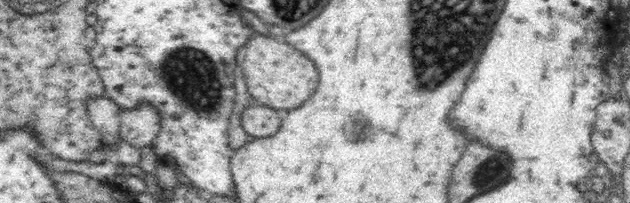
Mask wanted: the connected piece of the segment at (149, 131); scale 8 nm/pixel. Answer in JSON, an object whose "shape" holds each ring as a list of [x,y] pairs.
{"shape":[[[148,102],[121,110],[120,119],[120,138],[138,149],[150,146],[160,133],[160,114]]]}

